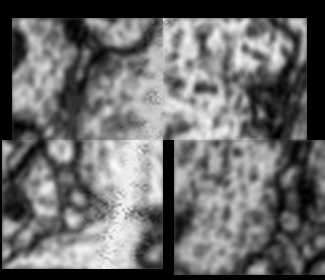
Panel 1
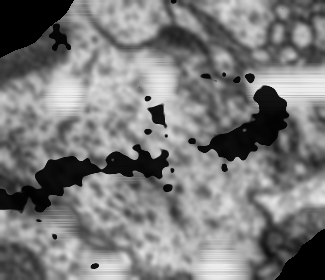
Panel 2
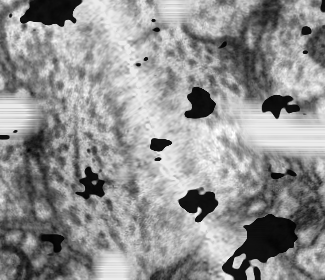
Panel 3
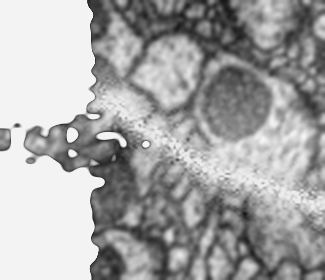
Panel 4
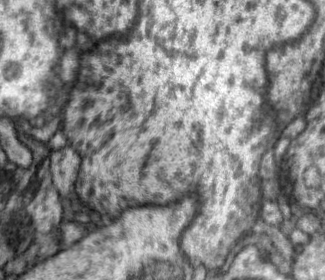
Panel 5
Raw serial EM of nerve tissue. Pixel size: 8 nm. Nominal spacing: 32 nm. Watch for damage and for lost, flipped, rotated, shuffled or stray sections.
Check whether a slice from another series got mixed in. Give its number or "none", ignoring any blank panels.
4

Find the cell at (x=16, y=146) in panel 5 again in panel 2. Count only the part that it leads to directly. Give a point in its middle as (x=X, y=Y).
(x=301, y=33)

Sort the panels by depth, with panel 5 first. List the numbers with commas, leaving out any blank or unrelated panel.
5, 1, 3, 2

